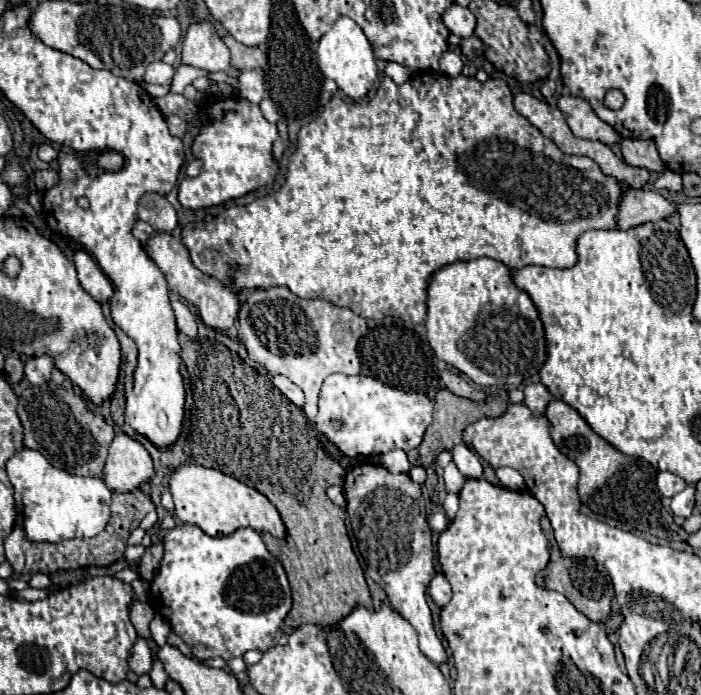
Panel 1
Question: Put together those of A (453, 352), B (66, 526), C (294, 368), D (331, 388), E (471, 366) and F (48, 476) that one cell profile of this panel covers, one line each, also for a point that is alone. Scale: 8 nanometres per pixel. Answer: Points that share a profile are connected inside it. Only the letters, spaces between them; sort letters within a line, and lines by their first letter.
A E
B F
C
D

